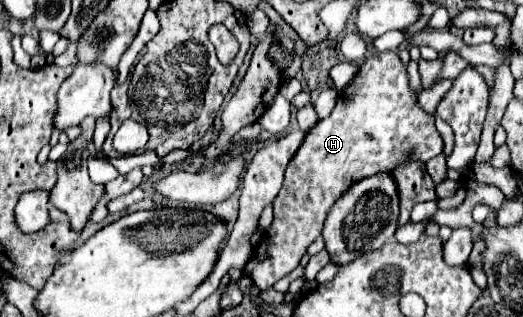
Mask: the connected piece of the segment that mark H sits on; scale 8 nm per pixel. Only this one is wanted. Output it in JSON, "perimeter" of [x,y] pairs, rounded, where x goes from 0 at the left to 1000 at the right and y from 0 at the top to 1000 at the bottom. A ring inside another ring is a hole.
{"perimeter":[[[759,164],[702,177],[679,252],[648,297],[637,353],[621,379],[606,385],[606,397],[595,416],[587,416],[576,467],[549,517],[541,593],[522,637],[526,688],[514,726],[507,732],[507,751],[499,751],[495,776],[484,782],[484,801],[465,845],[465,864],[476,871],[495,915],[518,909],[530,883],[537,883],[541,871],[549,871],[556,852],[572,839],[591,770],[606,744],[614,744],[618,700],[629,656],[648,631],[652,612],[660,612],[671,593],[675,574],[690,568],[694,555],[713,555],[721,543],[748,543],[778,492],[816,511],[839,492],[843,479],[847,479],[847,435],[832,404],[832,372],[801,341],[797,297],[786,290],[778,265],[778,221],[767,202]]]}

